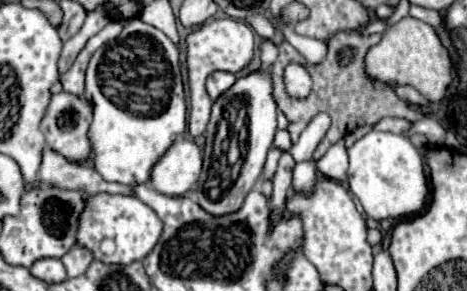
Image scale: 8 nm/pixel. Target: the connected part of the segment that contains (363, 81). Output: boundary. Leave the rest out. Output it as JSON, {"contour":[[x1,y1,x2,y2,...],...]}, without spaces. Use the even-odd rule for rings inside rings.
{"contour":[[337,31,333,37,327,39,327,59,323,59,323,63,317,63,315,67,311,67,311,63,307,63,303,59,303,55,299,55,299,51,295,51,287,41,283,41,279,45,279,57,277,61,271,65,271,75,273,75,273,85,275,85,275,101,277,101,277,107,285,113,285,117,289,119,289,133,291,133,291,141,297,143,301,131,307,127,307,123,321,111,329,113,331,117,331,127,327,131,327,135,323,137,323,141,319,143,319,147,315,149,315,159,323,157,325,151,337,143,339,139,343,139,349,131,353,131,355,127,359,125,373,125,377,123,379,119,383,117,403,117,403,119,409,119,409,121,419,121,423,119,423,115,415,109,415,107,407,107,407,103,403,99,399,99,393,89,387,85,387,83,381,83,377,79,371,79,365,71,365,53,369,51,369,47,373,47,375,43,379,43,381,35,359,35,359,31],[345,45,351,45,357,49,357,55,353,59,351,65,347,67,339,67,337,63,337,51],[287,63,299,63,303,65,311,79,313,79,313,87,311,87,311,93,303,99,295,99,291,95,287,95,285,91,285,83,283,83,283,71,287,67]]}

